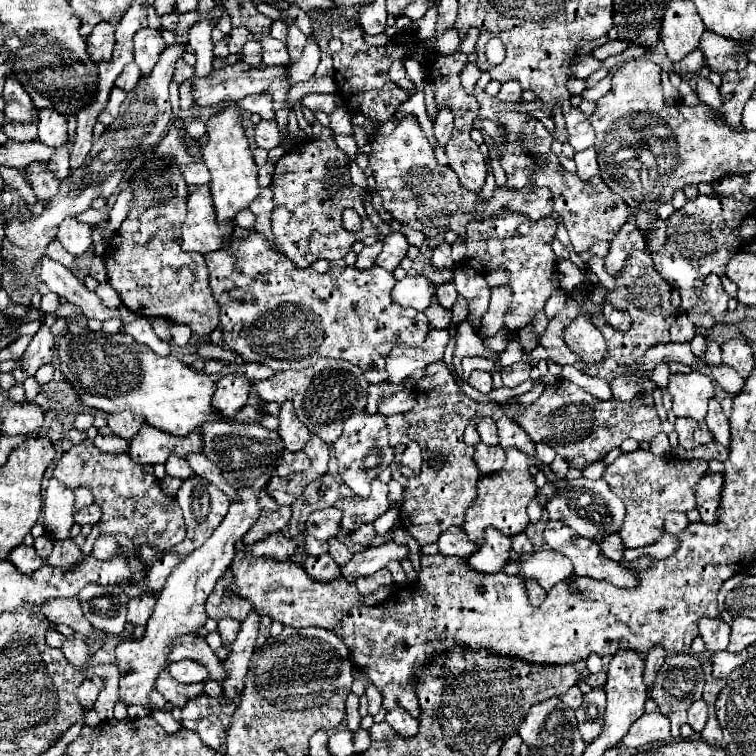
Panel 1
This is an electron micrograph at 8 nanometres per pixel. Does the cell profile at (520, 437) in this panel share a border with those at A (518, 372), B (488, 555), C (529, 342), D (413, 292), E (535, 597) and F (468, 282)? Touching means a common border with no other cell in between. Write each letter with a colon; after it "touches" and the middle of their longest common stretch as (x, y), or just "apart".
A: apart
B: apart
C: apart
D: apart
E: apart
F: apart

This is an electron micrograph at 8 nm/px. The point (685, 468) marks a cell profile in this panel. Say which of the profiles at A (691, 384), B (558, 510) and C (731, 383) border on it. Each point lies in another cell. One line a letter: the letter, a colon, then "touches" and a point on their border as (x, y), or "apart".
A: apart
B: touches (620, 498)
C: apart

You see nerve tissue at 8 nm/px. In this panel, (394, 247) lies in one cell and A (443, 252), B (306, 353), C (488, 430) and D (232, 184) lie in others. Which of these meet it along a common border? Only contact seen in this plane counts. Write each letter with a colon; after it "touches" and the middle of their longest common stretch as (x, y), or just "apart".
A: apart
B: touches (383, 268)
C: apart
D: apart

